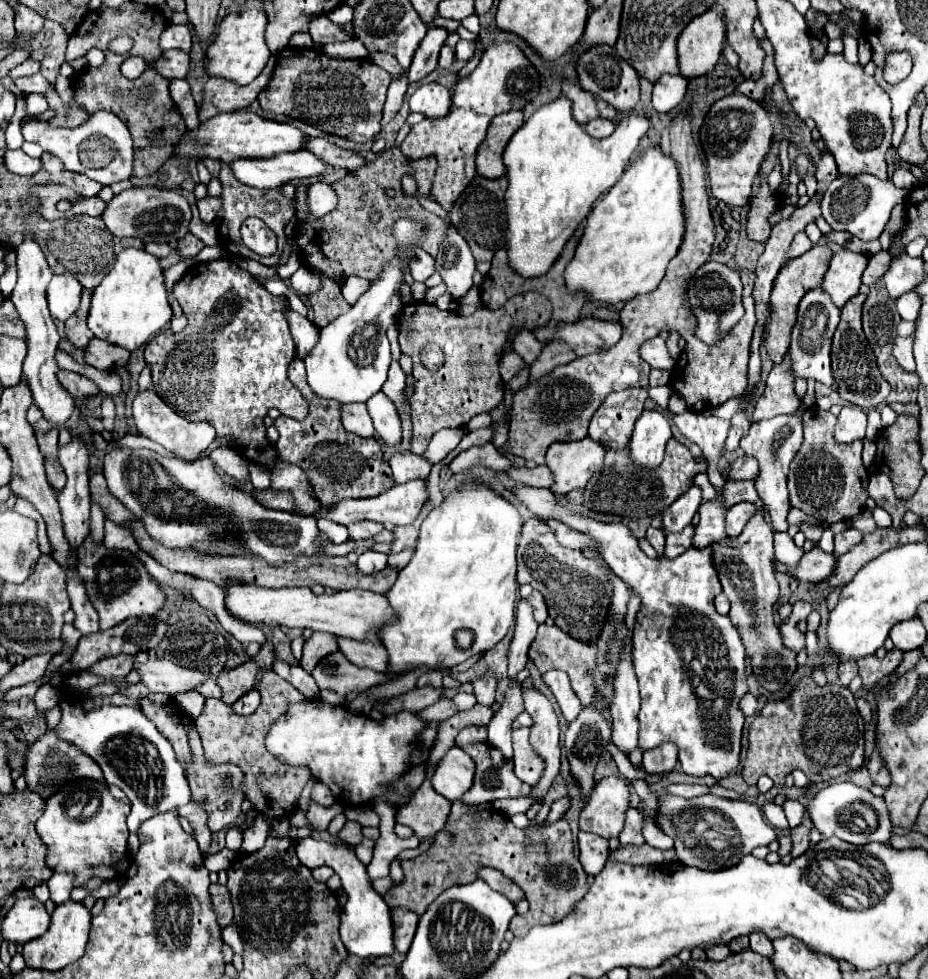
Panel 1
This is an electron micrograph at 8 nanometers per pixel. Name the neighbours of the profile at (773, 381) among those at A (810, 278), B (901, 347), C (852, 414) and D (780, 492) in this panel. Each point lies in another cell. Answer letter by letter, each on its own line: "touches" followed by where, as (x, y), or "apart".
A: touches (782, 359)
B: apart
C: apart
D: touches (776, 415)

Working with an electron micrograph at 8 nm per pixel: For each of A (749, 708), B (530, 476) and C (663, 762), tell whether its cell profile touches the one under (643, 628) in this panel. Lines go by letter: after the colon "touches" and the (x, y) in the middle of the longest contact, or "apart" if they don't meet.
A: touches (740, 705)
B: touches (539, 487)
C: touches (664, 743)

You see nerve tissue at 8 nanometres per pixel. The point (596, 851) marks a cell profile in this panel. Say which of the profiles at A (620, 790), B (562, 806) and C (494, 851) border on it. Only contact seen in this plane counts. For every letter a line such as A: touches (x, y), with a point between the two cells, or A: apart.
A: touches (595, 833)
B: apart
C: touches (582, 867)

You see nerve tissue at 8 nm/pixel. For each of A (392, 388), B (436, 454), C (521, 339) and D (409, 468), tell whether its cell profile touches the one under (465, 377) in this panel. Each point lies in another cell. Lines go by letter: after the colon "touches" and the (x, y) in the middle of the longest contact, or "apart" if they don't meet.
A: touches (411, 425)
B: touches (438, 431)
C: touches (527, 328)
D: touches (414, 453)

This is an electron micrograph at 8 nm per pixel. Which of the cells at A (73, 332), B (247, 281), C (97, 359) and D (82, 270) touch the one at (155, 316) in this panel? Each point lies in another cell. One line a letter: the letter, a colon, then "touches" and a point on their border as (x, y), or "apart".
A: touches (88, 313)
B: touches (155, 336)
C: touches (113, 343)
D: touches (113, 263)

